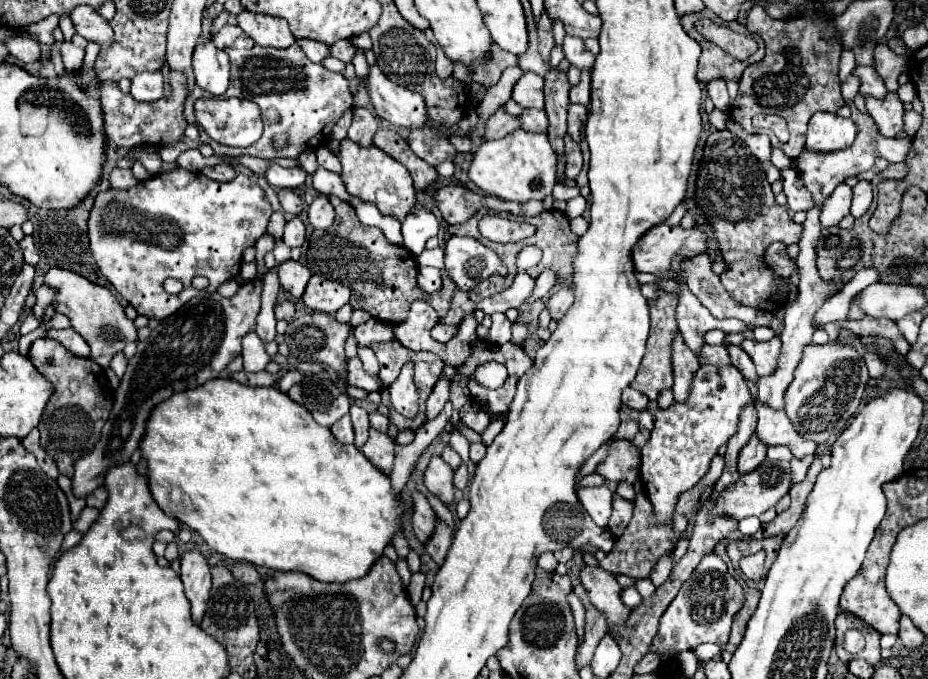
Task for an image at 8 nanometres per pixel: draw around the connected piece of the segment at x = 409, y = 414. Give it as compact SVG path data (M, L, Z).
M406 362L398 380L388 386L396 412L406 418L414 418L418 412L418 392L414 386L414 362Z

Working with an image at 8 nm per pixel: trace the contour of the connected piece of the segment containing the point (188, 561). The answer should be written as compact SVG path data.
M192 550L192 552L184 552L180 558L182 570L180 570L180 578L186 590L186 598L192 604L192 620L196 626L202 624L206 606L208 606L208 598L210 598L210 566L206 562L206 558Z

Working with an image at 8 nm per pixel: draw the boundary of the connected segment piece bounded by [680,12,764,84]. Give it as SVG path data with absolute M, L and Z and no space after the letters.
M698 12L698 14L684 14L680 20L682 20L684 30L686 30L694 40L698 40L700 46L702 46L702 56L700 56L698 74L696 74L698 82L708 84L710 80L716 80L716 78L720 78L720 80L736 80L736 82L738 82L740 76L742 76L742 72L744 72L744 68L746 68L748 64L760 62L760 60L764 58L764 44L762 44L762 40L760 40L760 48L758 48L748 60L740 62L740 60L732 58L730 54L726 54L724 50L720 50L716 44L712 44L712 42L708 42L706 38L702 38L702 36L696 32L696 28L692 28L696 18L704 18L702 12Z

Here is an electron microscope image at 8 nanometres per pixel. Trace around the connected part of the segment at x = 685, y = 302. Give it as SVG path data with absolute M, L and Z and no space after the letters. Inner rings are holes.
M682 286L682 292L678 294L680 302L676 308L676 320L678 320L678 328L680 334L684 338L684 344L696 354L700 356L700 350L704 346L704 334L708 330L724 330L724 332L746 332L750 330L750 326L746 326L740 320L716 320L712 318L712 314L700 304L700 300L686 288Z

